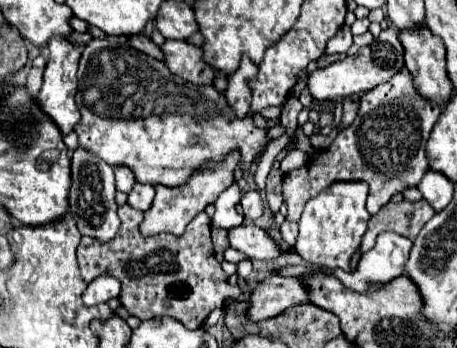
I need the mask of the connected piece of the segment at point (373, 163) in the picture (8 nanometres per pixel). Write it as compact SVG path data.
M406 68L390 78L390 82L364 92L354 122L336 136L334 144L316 152L304 166L282 178L282 196L288 208L286 218L290 222L298 222L304 204L338 180L364 180L370 186L366 210L376 214L390 202L392 194L416 186L428 172L426 142L440 114L440 106L428 104L416 92Z

